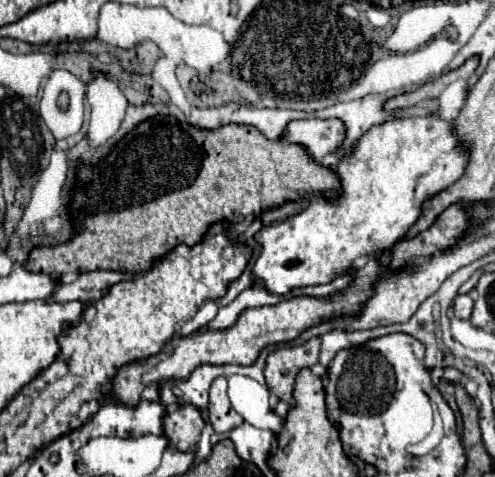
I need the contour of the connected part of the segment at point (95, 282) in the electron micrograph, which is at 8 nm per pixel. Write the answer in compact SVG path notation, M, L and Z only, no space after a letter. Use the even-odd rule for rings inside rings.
M100 270L84 272L74 282L62 282L48 300L50 302L72 302L72 300L94 302L96 298L104 296L112 284L128 278L132 276L124 272L100 272Z

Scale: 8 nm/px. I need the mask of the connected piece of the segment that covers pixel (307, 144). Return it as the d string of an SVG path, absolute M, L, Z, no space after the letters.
M292 120L284 132L284 140L304 146L312 160L320 162L344 140L344 126L340 120Z

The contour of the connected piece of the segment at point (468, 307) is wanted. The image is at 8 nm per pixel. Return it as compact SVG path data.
M458 294L452 302L452 310L454 310L454 316L456 318L462 318L462 320L468 320L470 314L472 314L472 298L468 294Z

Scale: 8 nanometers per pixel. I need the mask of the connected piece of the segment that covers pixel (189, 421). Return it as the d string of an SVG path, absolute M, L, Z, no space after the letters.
M184 404L174 412L164 414L164 436L182 452L196 452L202 428L204 420L200 410L192 408L192 404Z

